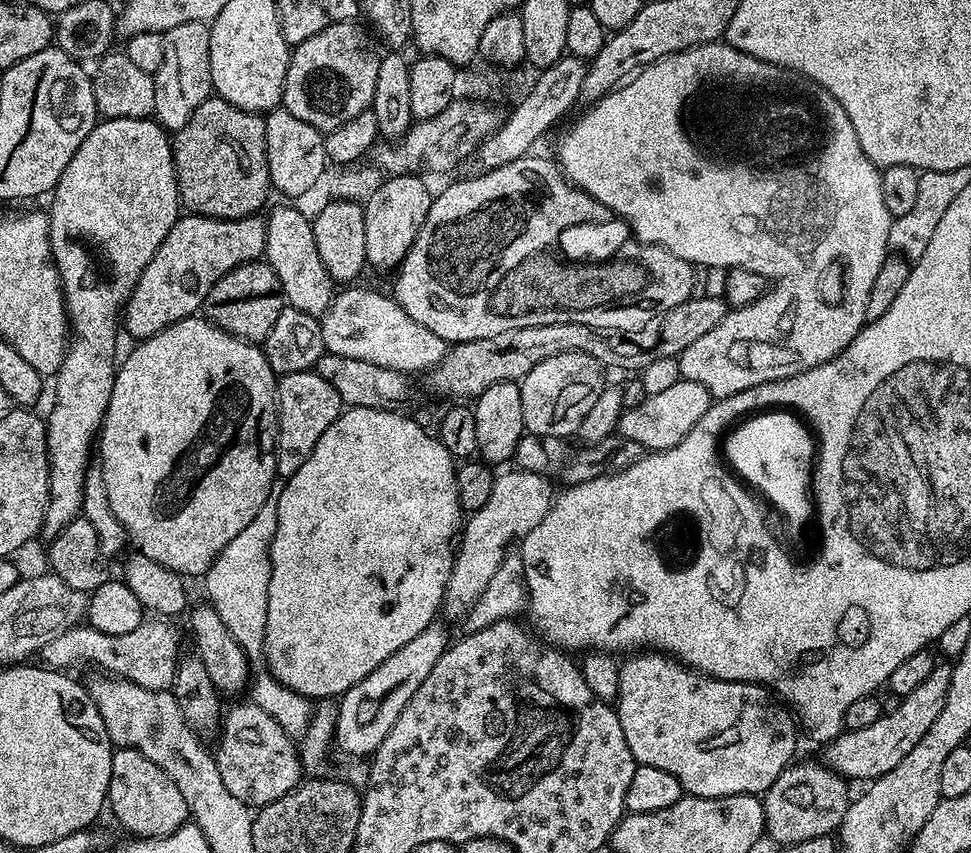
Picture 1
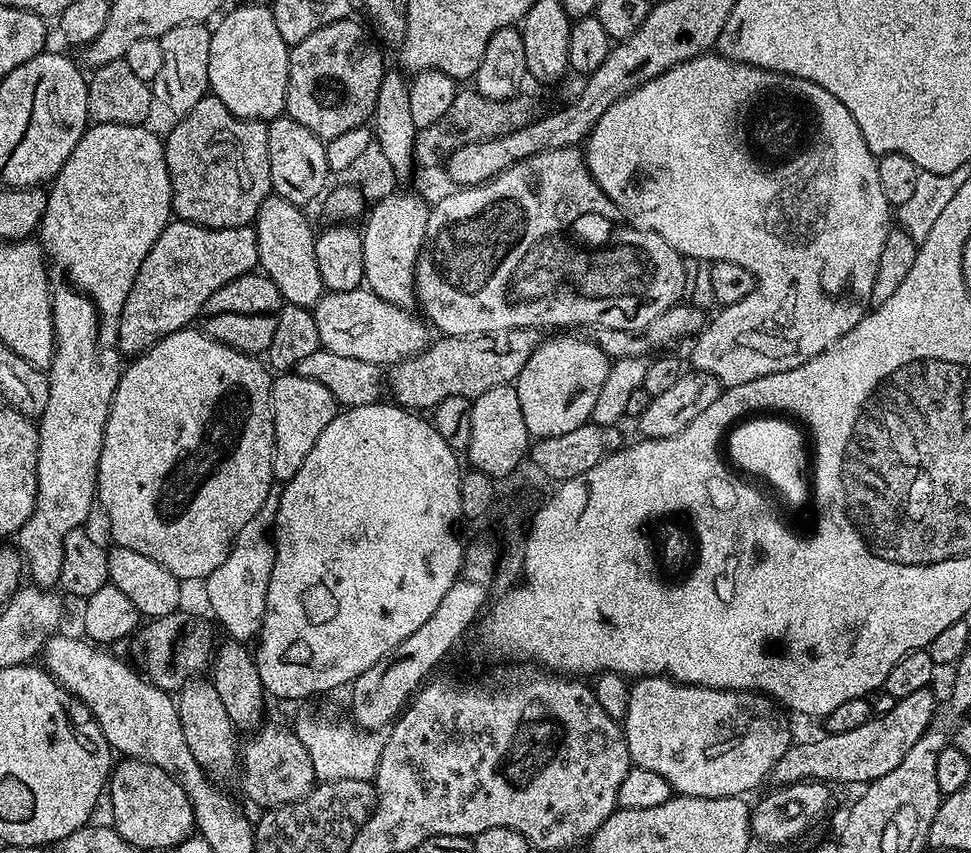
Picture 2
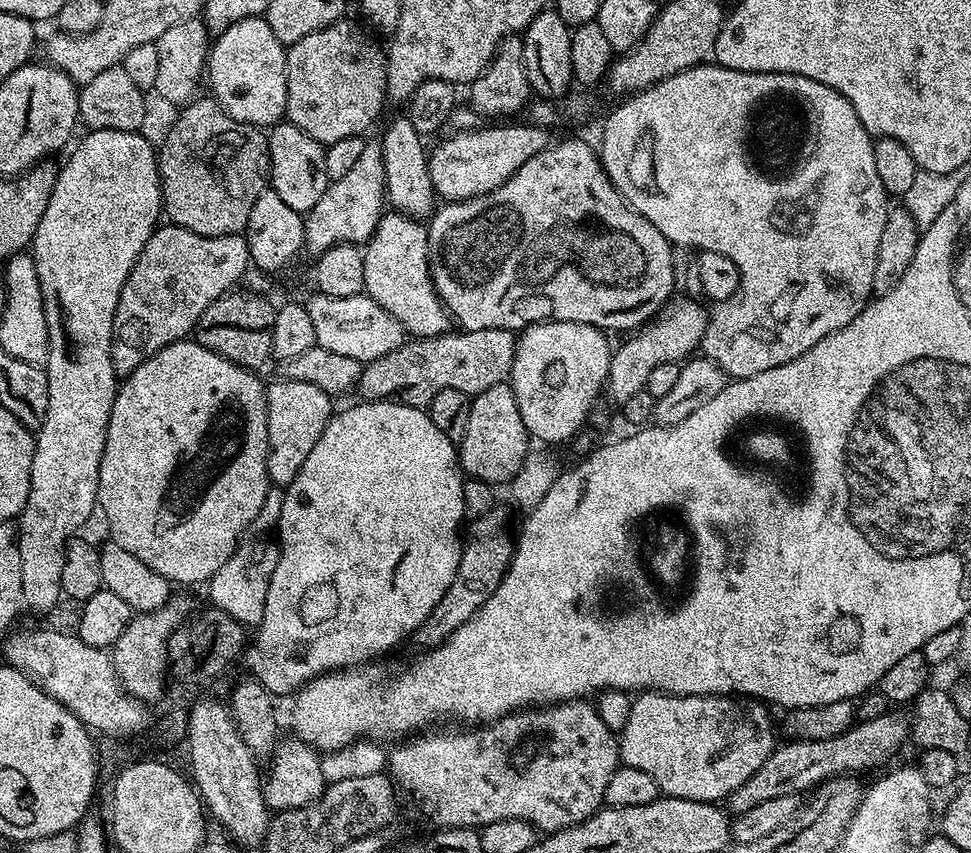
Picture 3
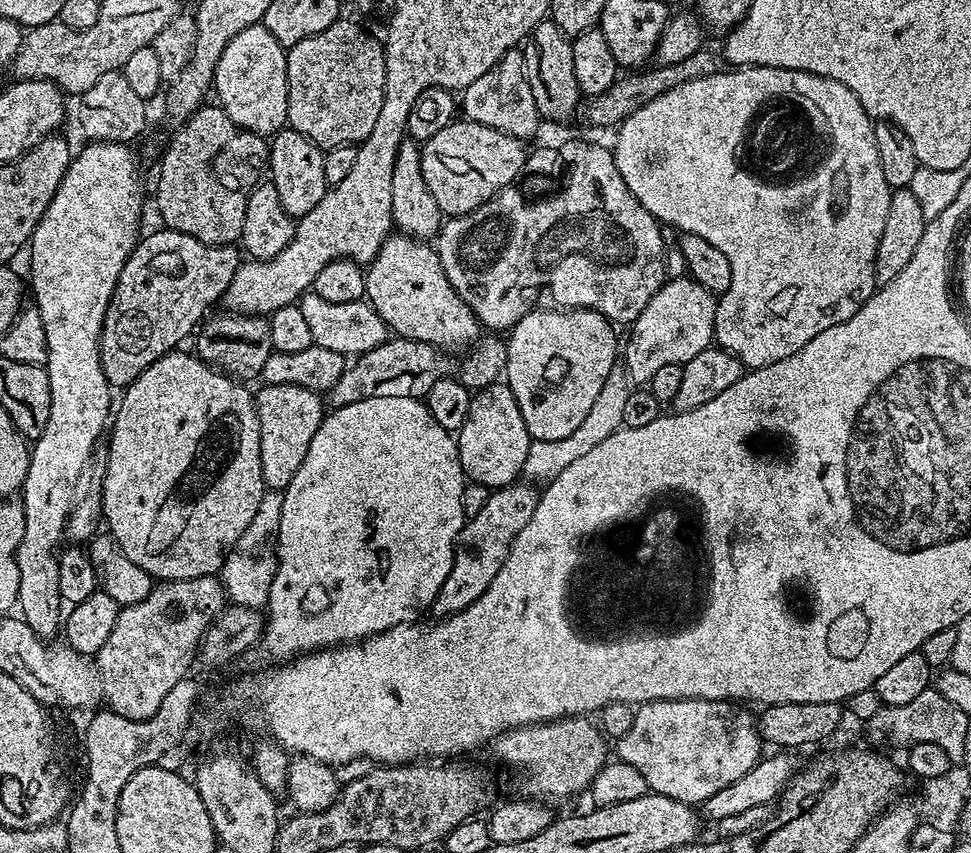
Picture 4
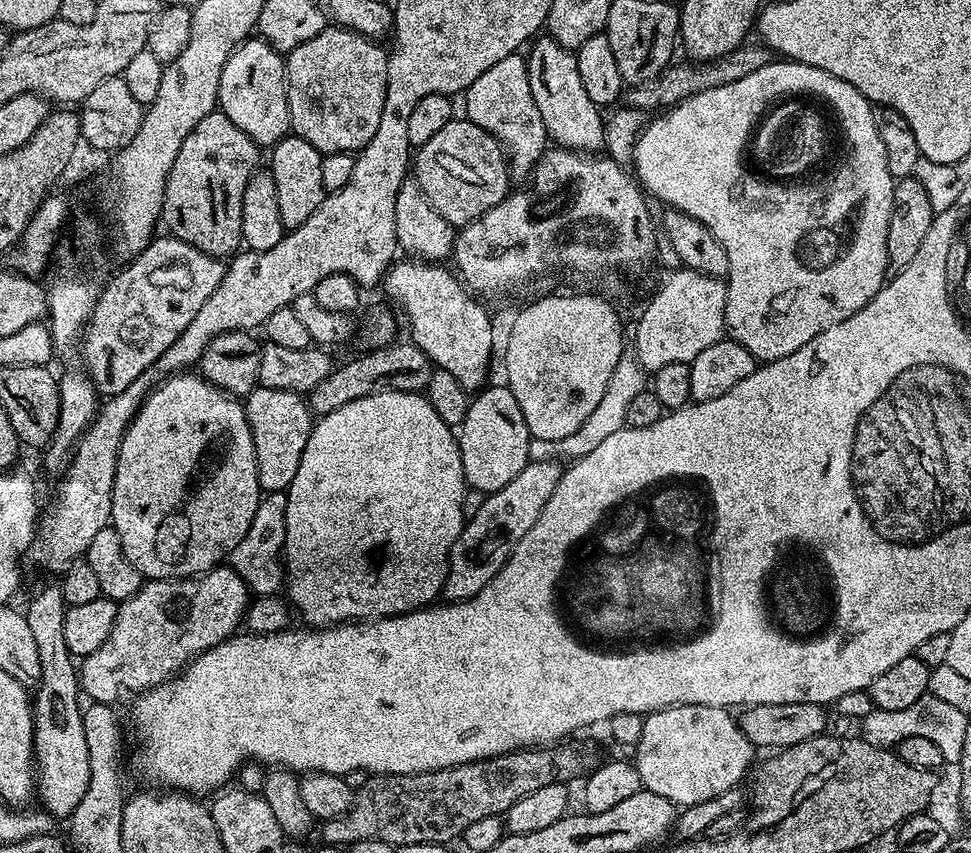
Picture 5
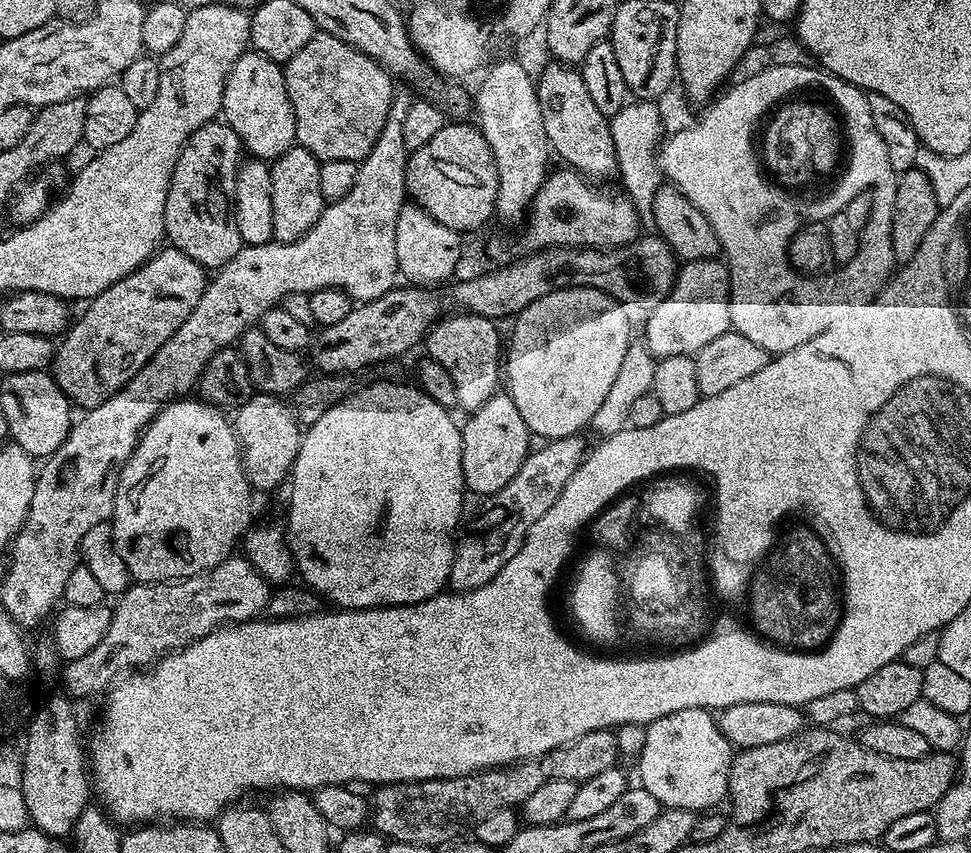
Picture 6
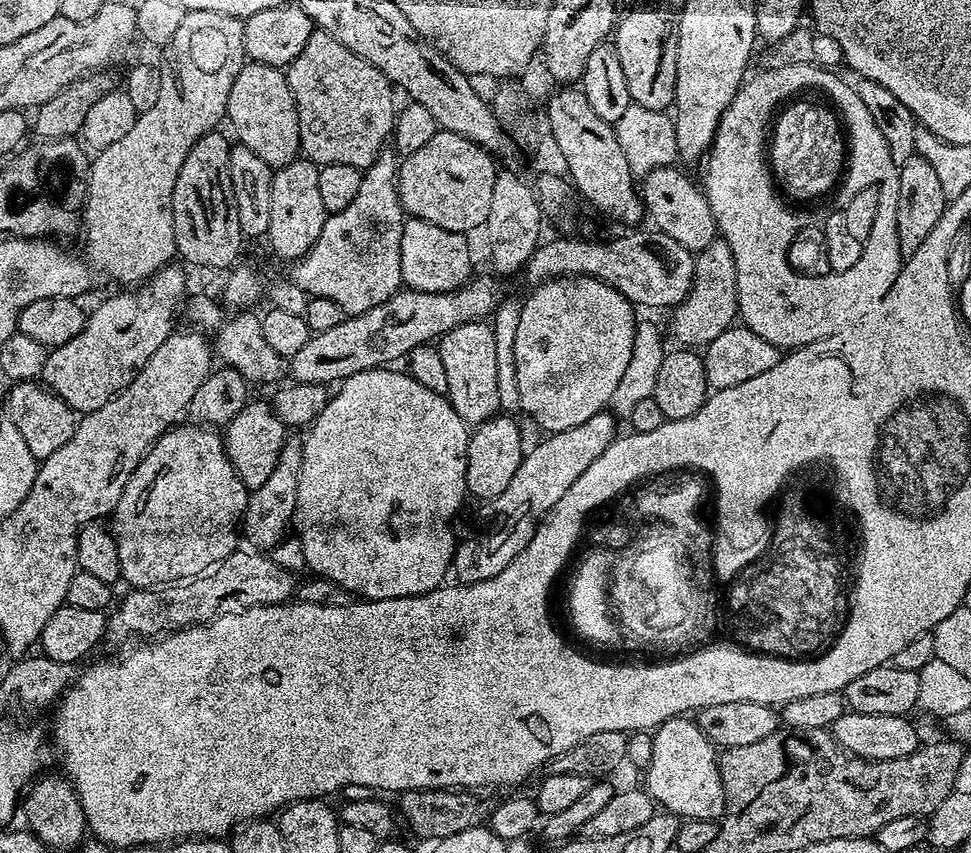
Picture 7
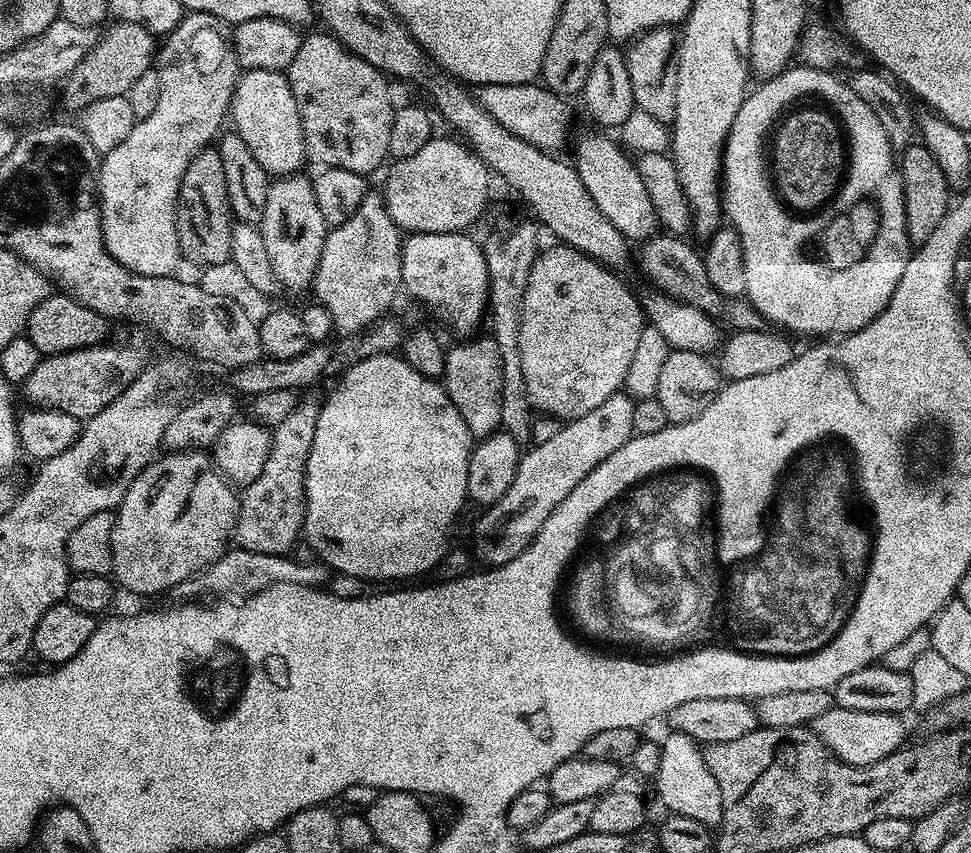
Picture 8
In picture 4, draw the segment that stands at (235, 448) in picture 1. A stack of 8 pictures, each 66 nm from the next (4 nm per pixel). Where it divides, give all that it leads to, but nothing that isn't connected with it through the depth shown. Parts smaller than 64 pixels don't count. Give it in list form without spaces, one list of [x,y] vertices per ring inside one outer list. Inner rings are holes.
[[[173,350],[158,358],[133,384],[123,389],[118,407],[110,420],[110,435],[108,440],[108,461],[104,464],[104,496],[102,495],[102,516],[108,519],[107,531],[118,542],[118,546],[130,558],[146,570],[157,581],[185,580],[186,578],[202,578],[216,576],[224,567],[230,550],[242,538],[242,530],[250,526],[254,513],[258,511],[258,502],[262,502],[265,494],[264,479],[262,478],[262,442],[258,426],[258,410],[256,398],[247,383],[241,382],[228,375],[227,372],[206,363],[191,351]]]

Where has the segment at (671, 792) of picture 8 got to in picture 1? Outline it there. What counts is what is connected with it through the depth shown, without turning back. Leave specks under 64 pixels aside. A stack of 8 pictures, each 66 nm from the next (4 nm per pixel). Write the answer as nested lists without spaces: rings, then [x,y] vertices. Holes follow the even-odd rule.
[[[644,650],[639,654],[629,655],[625,660],[628,661],[620,664],[618,696],[614,701],[614,707],[622,722],[622,734],[626,738],[626,746],[630,746],[630,754],[634,754],[637,764],[658,766],[658,770],[666,770],[666,774],[674,774],[674,778],[678,778],[678,782],[684,787],[687,795],[714,798],[715,796],[737,796],[738,794],[747,796],[763,794],[776,781],[778,774],[782,774],[785,768],[793,763],[795,756],[792,755],[796,752],[796,728],[798,732],[797,721],[783,703],[768,704],[767,696],[770,696],[770,692],[764,685],[747,684],[737,680],[719,680],[713,676],[705,676],[703,672],[681,664],[675,656],[667,655],[659,650]]]

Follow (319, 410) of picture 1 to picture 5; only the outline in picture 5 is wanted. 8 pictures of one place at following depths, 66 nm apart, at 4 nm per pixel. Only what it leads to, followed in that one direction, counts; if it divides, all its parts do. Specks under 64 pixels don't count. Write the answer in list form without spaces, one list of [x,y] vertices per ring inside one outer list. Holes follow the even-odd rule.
[[[259,386],[246,397],[243,406],[246,418],[250,422],[250,434],[254,438],[254,454],[261,489],[268,494],[287,493],[290,482],[294,482],[294,474],[298,474],[302,450],[306,450],[306,442],[312,433],[312,409],[299,392]]]

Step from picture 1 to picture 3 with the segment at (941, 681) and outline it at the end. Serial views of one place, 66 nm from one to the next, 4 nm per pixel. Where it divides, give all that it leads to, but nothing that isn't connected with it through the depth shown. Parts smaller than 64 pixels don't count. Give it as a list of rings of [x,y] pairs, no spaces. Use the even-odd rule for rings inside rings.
[[[889,710],[881,717],[853,724],[848,732],[838,738],[825,740],[805,740],[792,738],[789,744],[781,743],[773,748],[770,758],[758,766],[758,770],[746,782],[728,797],[729,811],[735,815],[752,810],[761,802],[770,802],[770,798],[799,797],[800,792],[808,794],[825,780],[845,774],[861,774],[871,768],[883,769],[888,759],[905,743],[909,743],[910,720],[907,715],[899,716],[899,711]]]

